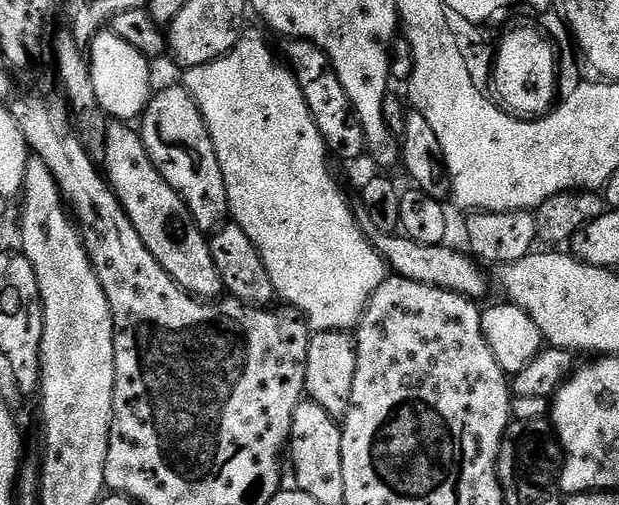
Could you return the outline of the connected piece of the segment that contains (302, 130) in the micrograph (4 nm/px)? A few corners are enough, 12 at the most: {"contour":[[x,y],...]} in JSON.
{"contour":[[262,37],[181,74],[230,217],[314,333],[388,266]]}

